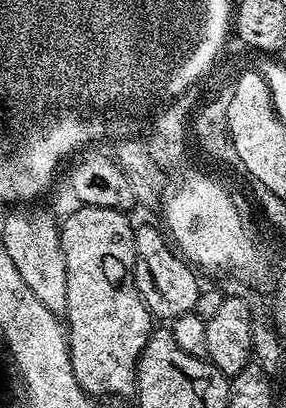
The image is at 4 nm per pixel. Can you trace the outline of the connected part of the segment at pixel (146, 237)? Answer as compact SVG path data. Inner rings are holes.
M145 223L134 230L135 269L133 276L149 314L158 320L172 321L196 308L197 299L203 287L202 284L197 284L198 272L177 254L166 232L160 226L157 227Z

